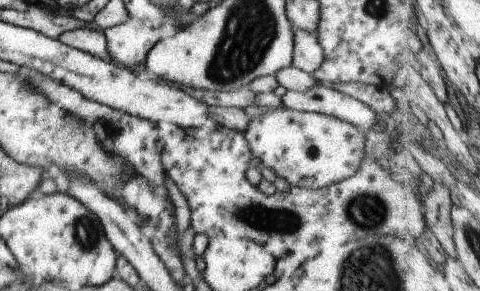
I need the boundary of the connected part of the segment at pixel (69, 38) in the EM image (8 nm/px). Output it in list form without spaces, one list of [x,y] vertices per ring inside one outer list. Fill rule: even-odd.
[[[100,27],[93,28],[93,30],[91,28],[75,28],[75,30],[63,32],[58,39],[67,46],[72,46],[84,53],[91,54],[91,56],[115,64],[109,56],[109,50],[107,50],[104,30]]]

